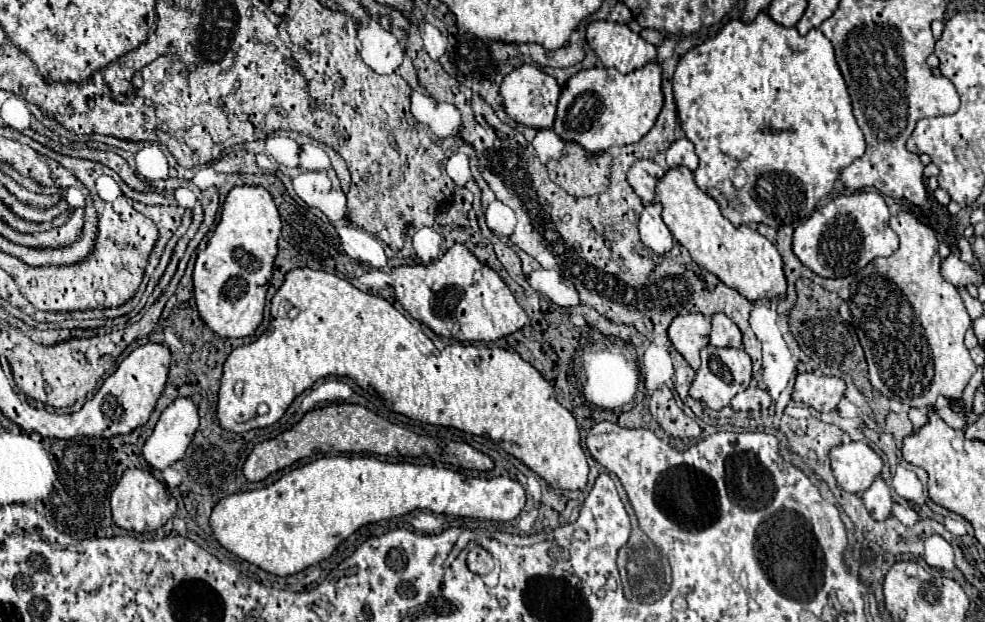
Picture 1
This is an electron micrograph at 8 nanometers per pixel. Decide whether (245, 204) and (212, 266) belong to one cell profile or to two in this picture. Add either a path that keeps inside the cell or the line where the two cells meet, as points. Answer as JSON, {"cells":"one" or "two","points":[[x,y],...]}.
{"cells":"one","points":[[210,264]]}

